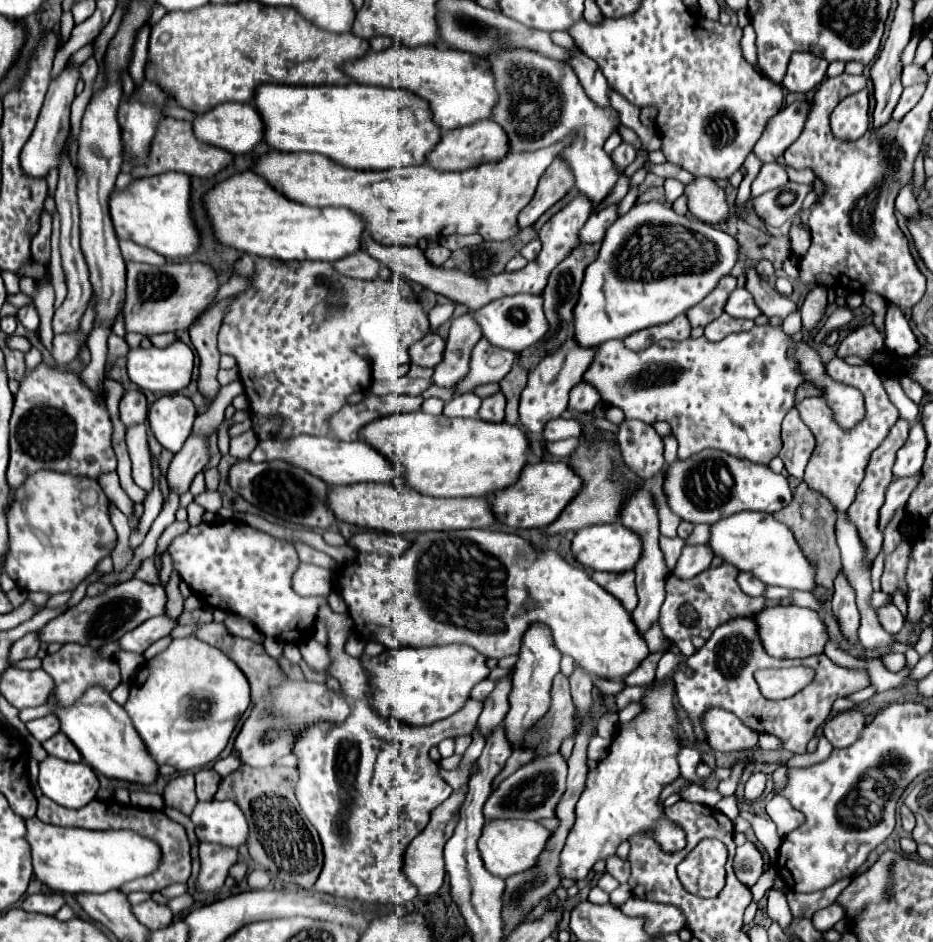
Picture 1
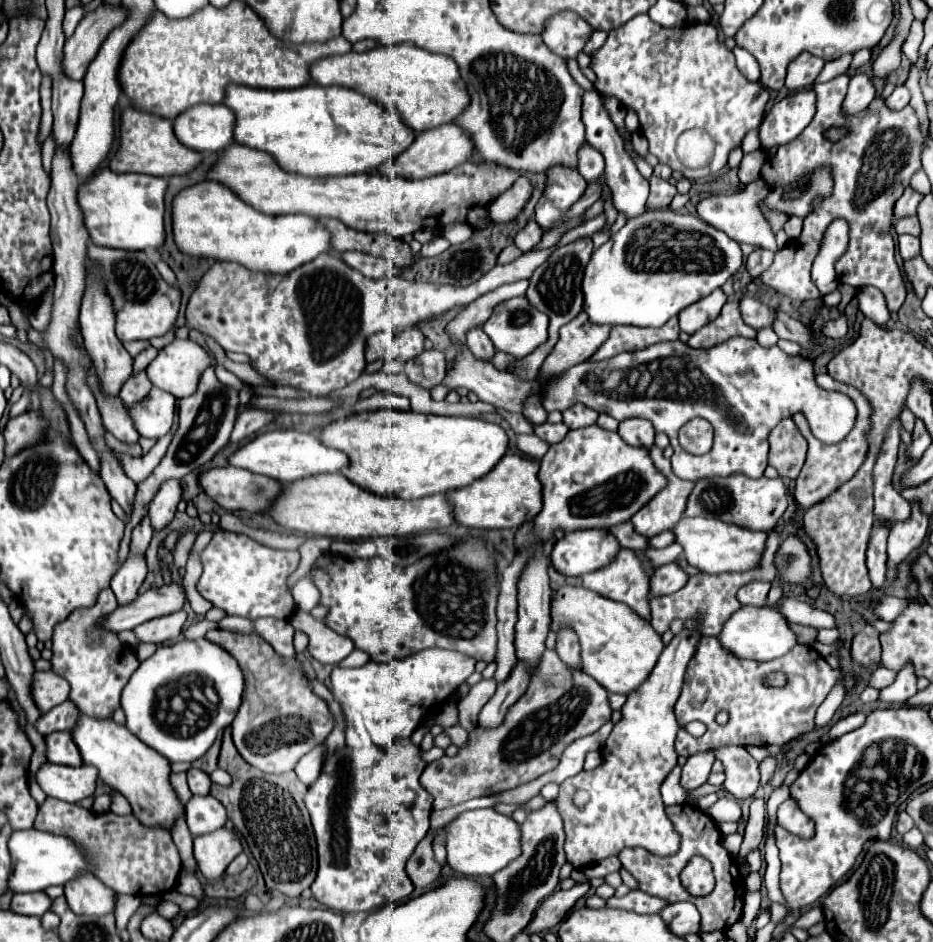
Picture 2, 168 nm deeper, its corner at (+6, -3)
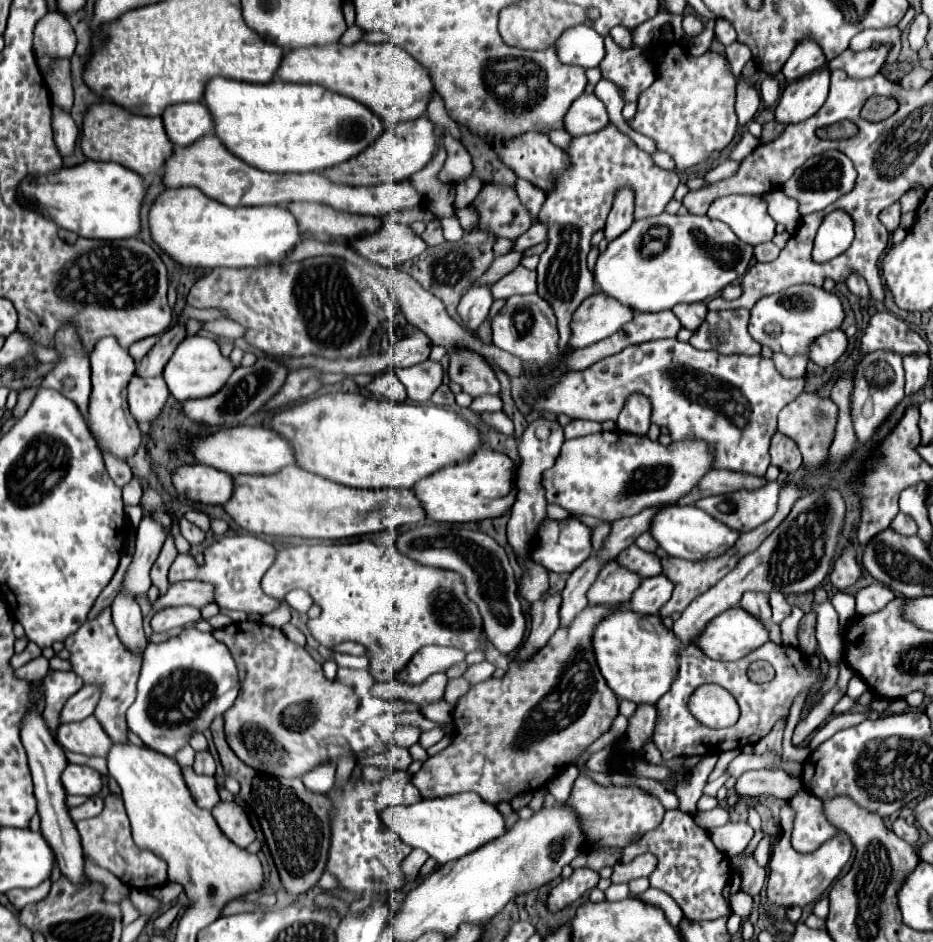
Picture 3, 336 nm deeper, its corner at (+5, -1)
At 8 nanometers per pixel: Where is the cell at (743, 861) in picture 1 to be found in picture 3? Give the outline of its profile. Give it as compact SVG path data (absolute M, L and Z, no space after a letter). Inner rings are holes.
M776 725L776 729L772 733L768 733L768 737L760 739L760 743L754 745L754 753L756 755L764 755L768 751L772 753L782 753L782 731L784 731L784 725Z

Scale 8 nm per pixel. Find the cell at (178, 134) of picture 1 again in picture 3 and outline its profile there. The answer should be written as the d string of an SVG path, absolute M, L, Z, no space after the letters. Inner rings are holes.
M110 101L92 105L88 109L84 117L84 131L82 131L80 147L84 155L92 161L112 161L140 175L162 171L166 161L174 153L174 145L170 143L162 125L162 117L134 115L126 111L124 107Z

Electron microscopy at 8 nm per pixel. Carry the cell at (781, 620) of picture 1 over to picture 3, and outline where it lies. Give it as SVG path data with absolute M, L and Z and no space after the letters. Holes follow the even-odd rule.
M740 605L732 607L732 609L726 609L722 615L714 617L708 627L704 629L704 633L696 639L696 645L700 649L704 649L704 653L712 659L718 659L718 661L736 661L736 659L742 659L746 657L748 653L752 653L754 649L762 647L764 643L770 641L770 631L768 627L756 619L754 615L750 615L748 611L744 611Z

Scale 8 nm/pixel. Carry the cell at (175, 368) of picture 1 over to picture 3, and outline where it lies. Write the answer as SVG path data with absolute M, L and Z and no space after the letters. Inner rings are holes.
M192 335L192 337L186 337L184 341L180 341L174 355L170 357L170 361L164 367L162 377L164 377L170 393L174 395L174 399L182 403L190 397L208 397L208 393L218 391L220 385L224 385L224 381L228 379L228 373L232 373L232 371L234 371L234 367L230 363L230 359L222 357L216 341L212 341L210 337L204 337L204 335Z

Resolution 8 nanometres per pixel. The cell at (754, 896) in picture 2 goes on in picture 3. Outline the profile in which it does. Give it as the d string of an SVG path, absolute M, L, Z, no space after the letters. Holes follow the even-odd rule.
M734 855L730 857L732 861L732 867L740 867L740 877L742 877L742 883L740 883L740 891L742 893L748 893L750 897L756 897L760 895L764 883L766 883L766 869L758 867L754 857L744 857L744 855Z

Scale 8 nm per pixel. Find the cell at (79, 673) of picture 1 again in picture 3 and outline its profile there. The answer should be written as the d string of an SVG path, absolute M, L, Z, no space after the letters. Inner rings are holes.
M110 607L102 609L98 617L88 619L74 635L64 641L64 647L70 651L72 671L84 681L84 685L100 687L100 701L96 705L94 717L112 741L126 741L126 711L136 699L136 681L142 667L142 655L132 653L120 641L112 623Z

